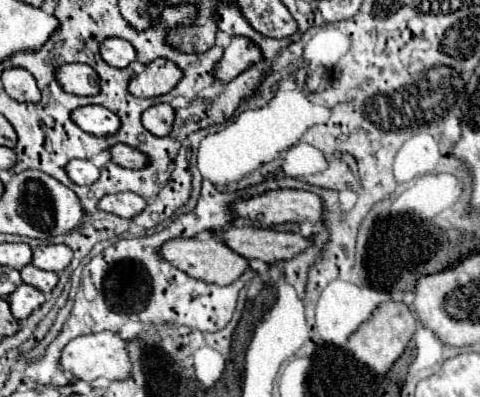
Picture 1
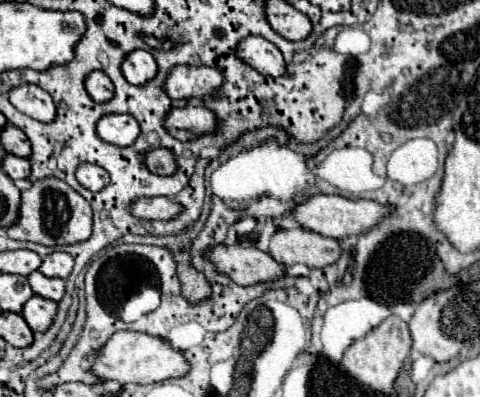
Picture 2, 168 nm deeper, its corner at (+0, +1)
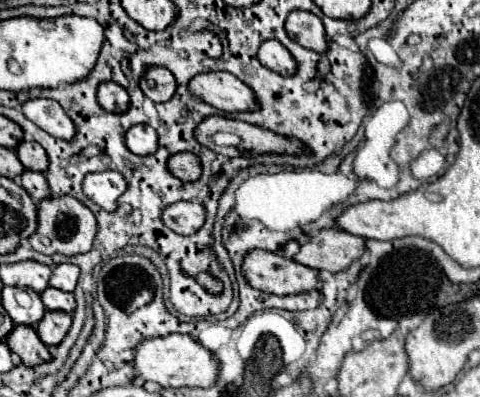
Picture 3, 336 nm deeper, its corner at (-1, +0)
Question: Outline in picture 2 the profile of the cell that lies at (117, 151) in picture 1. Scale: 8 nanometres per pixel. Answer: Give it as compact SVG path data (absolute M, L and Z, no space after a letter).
M154 148L154 150L144 152L144 166L152 174L160 174L160 176L174 174L174 168L176 168L172 152L166 148Z

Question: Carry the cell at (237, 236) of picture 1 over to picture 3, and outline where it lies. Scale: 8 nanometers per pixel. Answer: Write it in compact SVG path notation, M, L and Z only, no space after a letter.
M321 229L319 239L311 239L311 243L301 245L293 259L311 269L339 273L357 261L365 251L367 247L363 237L351 235L343 229Z

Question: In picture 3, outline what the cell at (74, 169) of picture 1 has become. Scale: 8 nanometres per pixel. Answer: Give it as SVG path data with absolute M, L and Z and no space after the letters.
M119 171L91 173L83 181L83 193L105 211L117 209L117 199L127 191L127 181Z

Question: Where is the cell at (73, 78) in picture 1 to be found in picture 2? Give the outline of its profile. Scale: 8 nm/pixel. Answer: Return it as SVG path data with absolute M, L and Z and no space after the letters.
M94 70L86 76L86 92L90 94L90 98L94 102L106 102L110 100L110 96L114 94L114 84L110 82L110 78L100 72L100 70Z

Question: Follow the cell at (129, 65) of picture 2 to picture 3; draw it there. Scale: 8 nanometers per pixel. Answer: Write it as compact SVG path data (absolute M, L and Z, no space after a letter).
M155 67L155 69L147 69L147 73L141 81L141 89L155 103L165 103L175 95L177 81L169 69Z

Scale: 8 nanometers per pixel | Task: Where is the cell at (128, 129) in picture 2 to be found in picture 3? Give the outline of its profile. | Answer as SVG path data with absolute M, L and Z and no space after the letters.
M133 125L125 133L125 141L135 155L151 155L159 147L157 131L151 125Z

